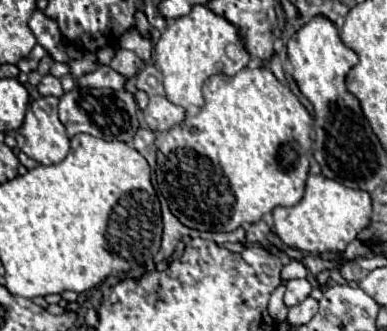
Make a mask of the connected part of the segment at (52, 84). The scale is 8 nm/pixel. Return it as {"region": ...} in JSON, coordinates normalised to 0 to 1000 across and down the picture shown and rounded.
{"region":[[[134,227],[109,233],[109,245],[103,245],[103,257],[98,257],[98,275],[103,275],[103,287],[114,287],[114,293],[124,293],[124,287],[160,293],[160,287],[165,287],[160,257],[155,257],[155,239],[145,239],[145,233],[134,233]]]}

